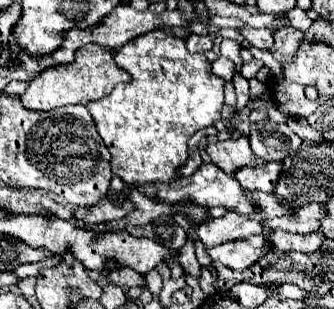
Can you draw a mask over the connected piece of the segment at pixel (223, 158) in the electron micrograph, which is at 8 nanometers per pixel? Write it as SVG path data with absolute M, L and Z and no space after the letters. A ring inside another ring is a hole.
M239 136L237 140L209 144L207 154L211 156L211 162L215 166L219 166L223 172L227 172L231 176L243 166L257 166L264 163L262 159L253 154L247 136Z

